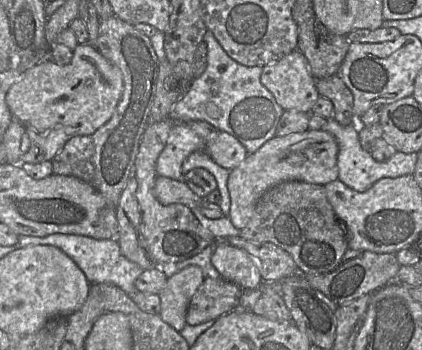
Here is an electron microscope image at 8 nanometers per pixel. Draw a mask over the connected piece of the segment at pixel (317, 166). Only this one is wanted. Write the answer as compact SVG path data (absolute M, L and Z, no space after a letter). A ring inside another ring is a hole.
M306 130L283 137L274 136L257 151L230 170L227 189L230 196L229 220L242 230L250 221L257 200L268 189L286 181L300 181L325 186L338 179L338 144L335 137L323 130Z

